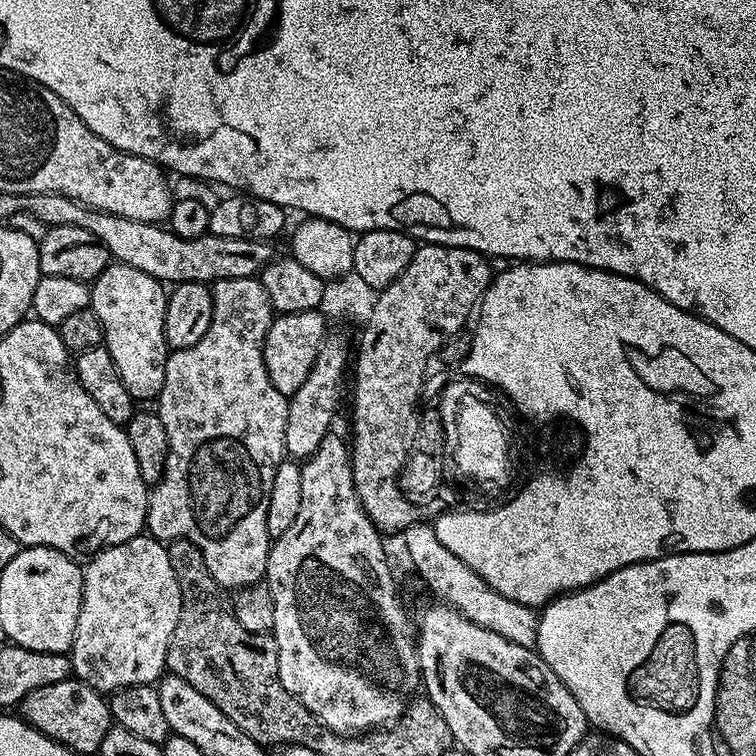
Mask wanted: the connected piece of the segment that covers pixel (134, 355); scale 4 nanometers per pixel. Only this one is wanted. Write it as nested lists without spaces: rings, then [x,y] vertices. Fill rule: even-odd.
[[[112,262],[100,271],[95,280],[91,281],[90,287],[92,290],[90,307],[94,314],[98,314],[98,322],[102,322],[103,347],[108,349],[110,358],[114,358],[114,366],[122,378],[122,386],[126,386],[133,401],[155,401],[162,390],[162,382],[166,382],[166,362],[170,351],[164,333],[168,305],[168,292],[165,285],[142,270],[134,270],[134,266]]]

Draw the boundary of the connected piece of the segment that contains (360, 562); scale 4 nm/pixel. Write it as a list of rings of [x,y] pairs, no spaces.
[[[332,430],[322,438],[318,448],[303,461],[302,474],[302,506],[298,509],[298,518],[290,522],[290,530],[271,541],[268,549],[268,574],[266,583],[270,594],[274,597],[274,626],[271,635],[276,640],[278,650],[278,678],[282,686],[296,701],[310,714],[315,716],[324,727],[329,728],[337,736],[354,736],[367,733],[369,730],[379,729],[381,726],[391,725],[400,719],[409,707],[410,701],[417,695],[422,684],[420,674],[420,658],[416,655],[416,646],[408,634],[408,618],[404,614],[404,606],[400,602],[400,592],[396,589],[396,580],[392,577],[392,568],[388,565],[388,556],[384,553],[382,533],[370,522],[358,494],[354,490],[352,477],[352,453],[347,439],[344,440]]]

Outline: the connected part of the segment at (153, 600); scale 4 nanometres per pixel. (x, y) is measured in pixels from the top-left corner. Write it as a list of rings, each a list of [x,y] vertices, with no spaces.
[[[141,534],[95,553],[83,565],[82,571],[84,593],[76,637],[70,649],[75,679],[86,682],[102,694],[111,694],[135,684],[155,685],[165,675],[170,638],[182,610],[182,594],[167,547],[152,535]]]

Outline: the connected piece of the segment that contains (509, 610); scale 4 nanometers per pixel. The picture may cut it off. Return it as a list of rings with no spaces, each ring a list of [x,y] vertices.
[[[431,523],[411,524],[402,533],[402,540],[417,574],[428,583],[429,590],[436,595],[433,597],[439,598],[448,607],[470,618],[470,622],[486,630],[494,630],[494,634],[502,634],[502,638],[518,646],[532,648],[535,645],[537,613],[525,604],[519,604],[498,594],[485,580],[478,578],[478,574],[474,574],[474,570],[470,570],[470,566],[466,566],[462,558],[454,558],[454,554],[450,554],[450,550],[446,550],[446,546],[438,542],[438,534],[434,534]]]

